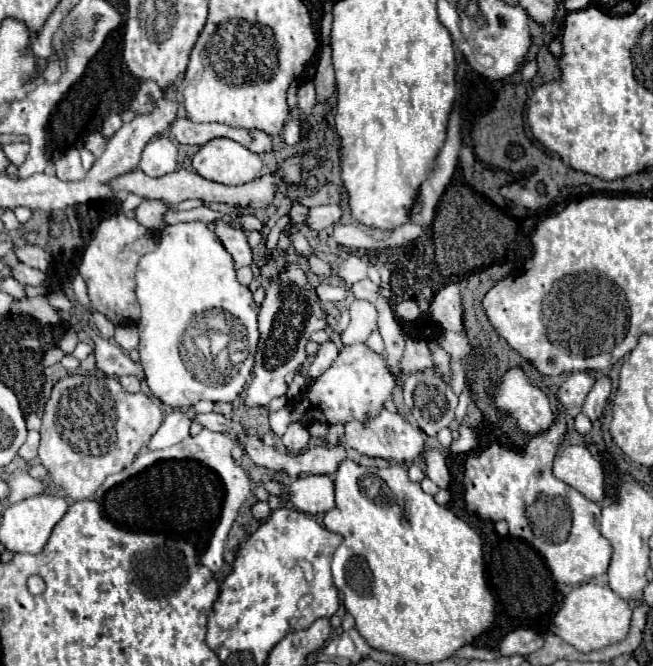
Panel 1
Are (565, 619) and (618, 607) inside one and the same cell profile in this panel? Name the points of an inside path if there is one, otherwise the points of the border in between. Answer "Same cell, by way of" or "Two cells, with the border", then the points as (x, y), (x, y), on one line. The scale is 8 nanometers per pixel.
Same cell, by way of (571, 630), (608, 609)

